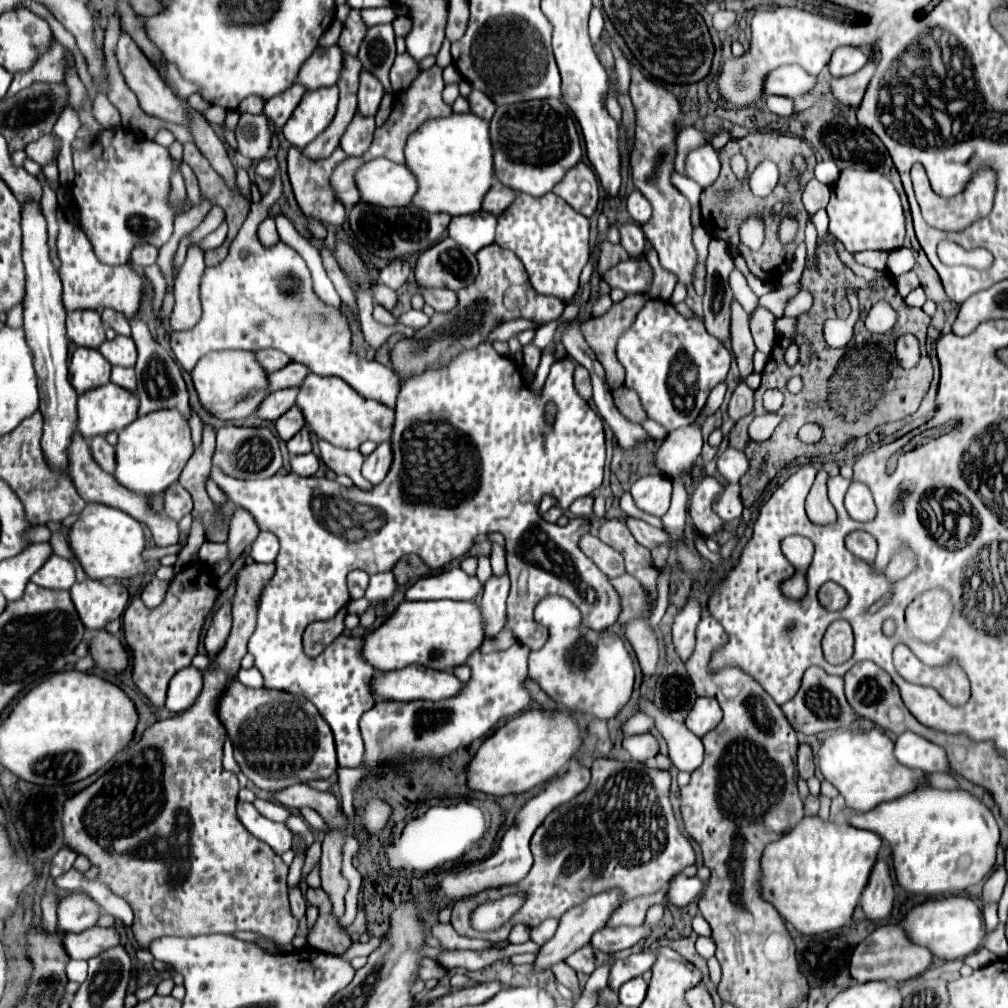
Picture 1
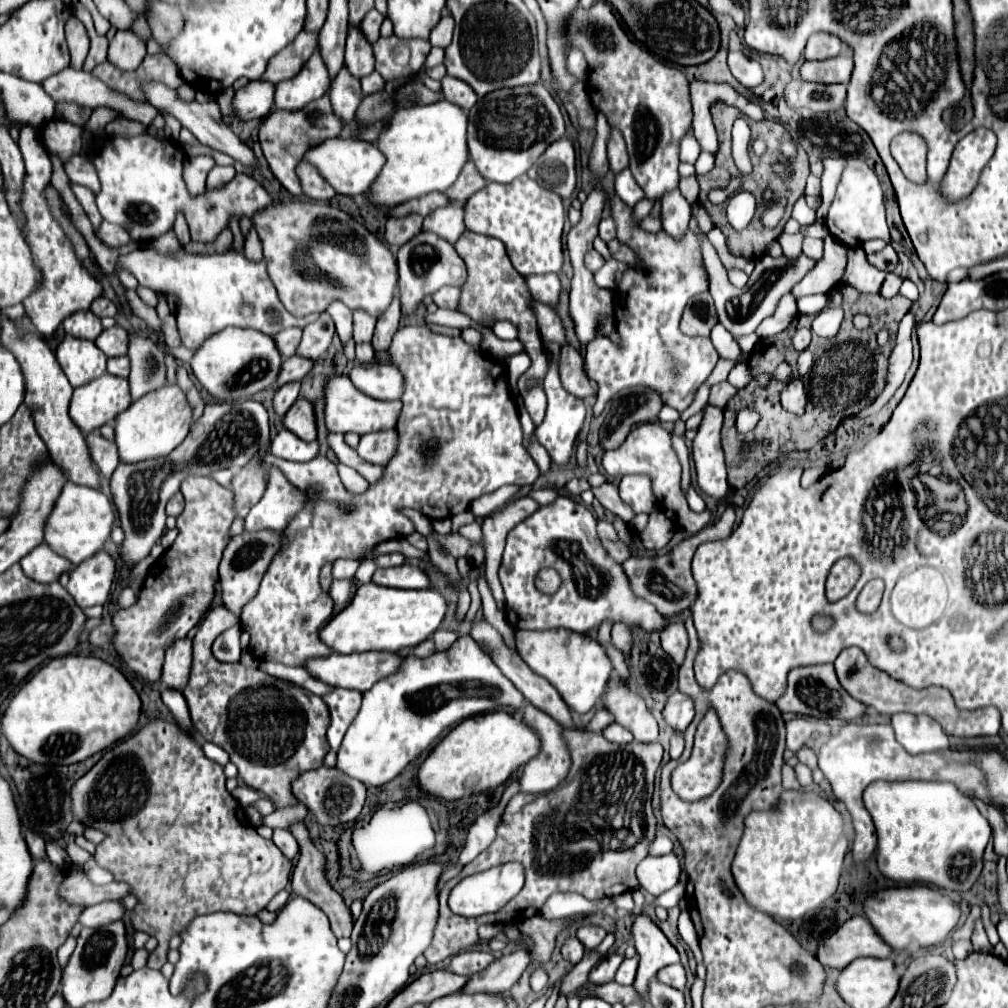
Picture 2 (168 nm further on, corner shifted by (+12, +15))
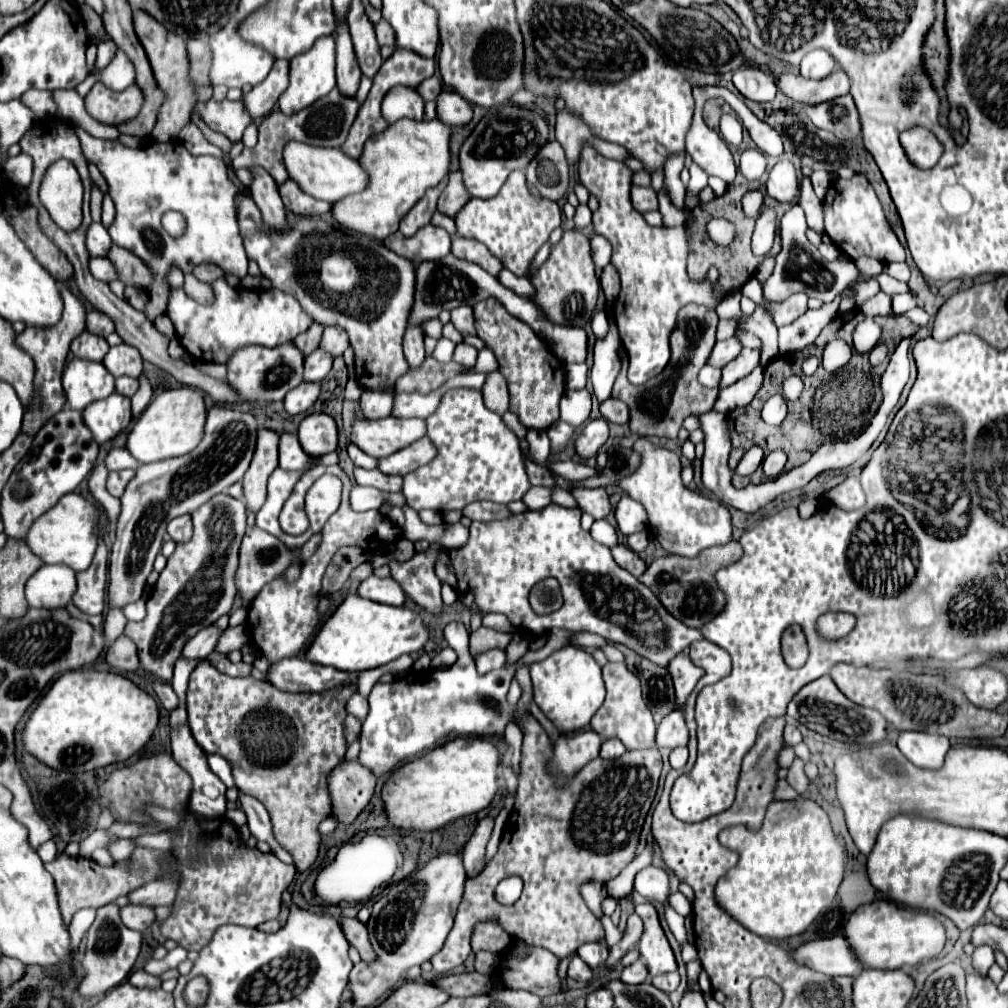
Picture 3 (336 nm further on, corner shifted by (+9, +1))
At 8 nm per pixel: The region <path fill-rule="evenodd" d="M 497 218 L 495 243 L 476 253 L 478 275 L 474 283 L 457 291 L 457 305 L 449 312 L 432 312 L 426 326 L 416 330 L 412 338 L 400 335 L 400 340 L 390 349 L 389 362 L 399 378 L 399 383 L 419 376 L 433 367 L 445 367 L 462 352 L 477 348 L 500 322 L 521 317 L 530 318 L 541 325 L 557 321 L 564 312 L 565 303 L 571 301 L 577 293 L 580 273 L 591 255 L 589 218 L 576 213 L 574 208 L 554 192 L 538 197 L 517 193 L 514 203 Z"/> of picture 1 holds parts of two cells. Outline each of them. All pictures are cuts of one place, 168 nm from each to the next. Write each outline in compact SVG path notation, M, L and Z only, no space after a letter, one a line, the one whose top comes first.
M554 192L538 197L517 193L514 203L497 218L495 244L521 260L534 290L565 303L571 301L579 288L580 273L591 255L589 218L576 213Z
M493 243L481 248L476 253L476 259L479 263L478 275L474 283L457 291L457 305L449 312L432 312L426 326L416 330L412 338L400 335L400 340L390 349L389 362L399 383L433 367L445 367L462 352L477 348L500 322L524 317L543 325L562 316L565 302L554 296L538 294L521 260L513 252Z

